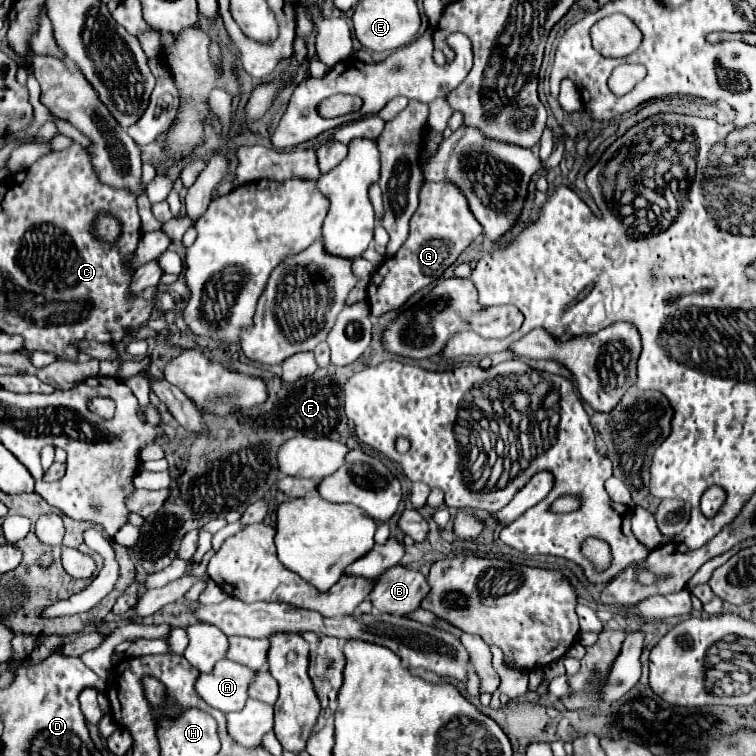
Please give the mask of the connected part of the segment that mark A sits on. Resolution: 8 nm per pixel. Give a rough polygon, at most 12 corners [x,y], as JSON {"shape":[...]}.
{"shape":[[222,659],[196,691],[222,713],[240,711],[256,671]]}

